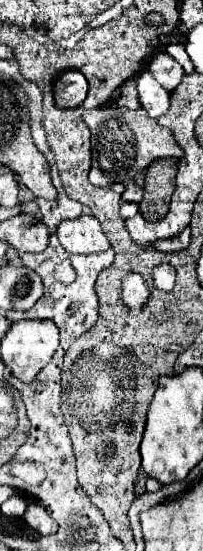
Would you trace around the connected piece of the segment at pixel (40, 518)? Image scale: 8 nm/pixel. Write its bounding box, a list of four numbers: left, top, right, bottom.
[23,503,59,535]

